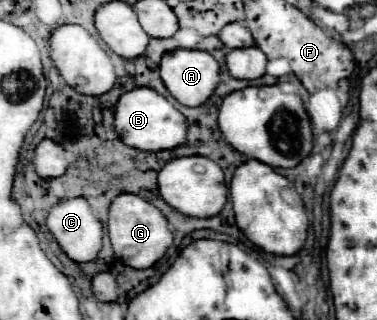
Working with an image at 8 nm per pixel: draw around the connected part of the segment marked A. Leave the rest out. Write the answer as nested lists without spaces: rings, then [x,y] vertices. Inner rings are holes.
[[[173,50],[161,58],[159,74],[171,96],[183,106],[201,106],[215,92],[219,84],[219,64],[203,50]]]

